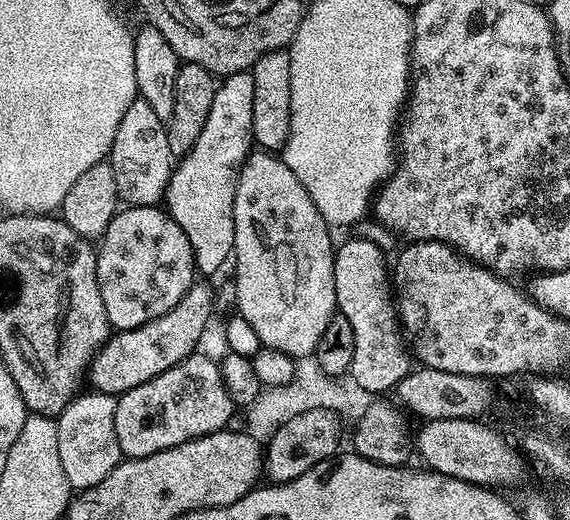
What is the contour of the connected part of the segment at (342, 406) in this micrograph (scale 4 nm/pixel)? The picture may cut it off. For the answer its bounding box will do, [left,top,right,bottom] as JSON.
[244,356,372,442]

